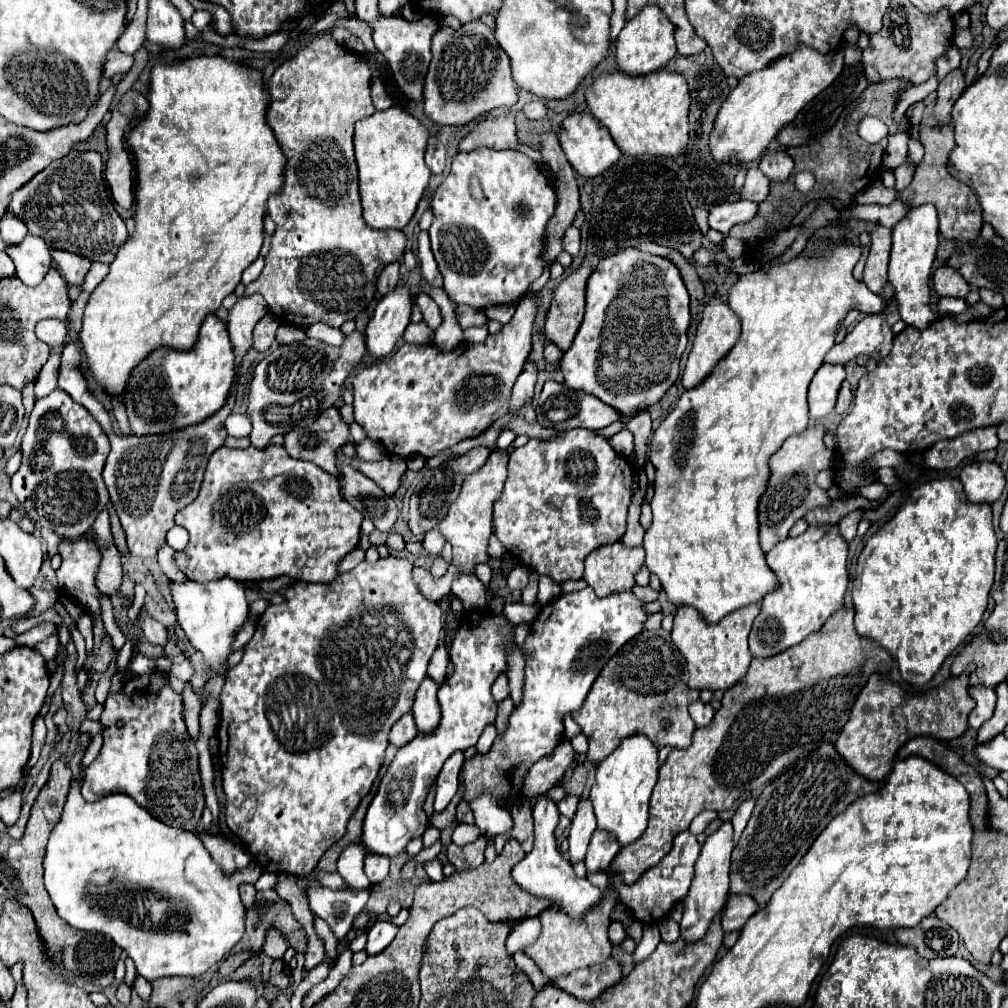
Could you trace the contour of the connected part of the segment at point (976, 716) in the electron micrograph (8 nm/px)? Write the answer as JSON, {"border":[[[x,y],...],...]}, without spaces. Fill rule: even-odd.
{"border":[[[981,685],[979,687],[969,687],[969,693],[975,701],[975,709],[969,713],[969,727],[979,729],[993,715],[997,695],[995,695],[993,689],[985,689]]]}

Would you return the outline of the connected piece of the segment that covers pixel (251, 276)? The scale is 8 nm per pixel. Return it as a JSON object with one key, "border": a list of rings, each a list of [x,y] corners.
{"border":[[[257,257],[257,261],[253,261],[253,263],[243,271],[243,279],[241,279],[241,283],[243,283],[243,285],[249,285],[251,281],[255,281],[255,279],[259,277],[261,269],[263,269],[263,257]]]}

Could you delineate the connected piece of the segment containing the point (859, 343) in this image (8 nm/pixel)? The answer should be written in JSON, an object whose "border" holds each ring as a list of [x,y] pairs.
{"border":[[[867,315],[859,321],[851,333],[845,335],[841,343],[835,343],[827,353],[825,363],[847,365],[861,353],[867,353],[875,361],[881,361],[889,355],[893,343],[893,331],[885,323],[885,315]]]}

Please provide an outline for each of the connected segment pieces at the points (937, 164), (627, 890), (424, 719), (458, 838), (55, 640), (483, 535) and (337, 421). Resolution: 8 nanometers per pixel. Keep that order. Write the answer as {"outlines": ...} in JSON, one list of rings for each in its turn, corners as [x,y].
{"outlines":[[[[953,123],[943,125],[943,127],[929,127],[929,125],[919,125],[921,131],[921,143],[925,147],[925,157],[919,163],[915,177],[911,181],[911,185],[907,189],[901,191],[901,201],[905,203],[905,207],[913,209],[925,203],[931,203],[937,207],[939,213],[939,229],[941,235],[947,239],[959,239],[963,243],[973,243],[979,233],[981,233],[981,225],[983,225],[983,217],[981,217],[981,207],[977,203],[975,193],[961,181],[953,179],[945,165],[949,159],[949,153],[955,145],[953,141]]],[[[683,831],[675,837],[673,841],[673,849],[669,855],[665,855],[659,865],[655,865],[653,869],[645,871],[633,885],[625,885],[619,873],[613,873],[611,877],[611,891],[617,893],[617,899],[633,911],[633,915],[643,921],[643,923],[655,923],[659,919],[663,919],[665,915],[669,915],[671,907],[677,901],[683,901],[689,893],[691,881],[693,881],[693,873],[695,873],[695,861],[701,853],[701,845],[697,841],[697,837],[689,831]]],[[[425,679],[413,701],[413,717],[419,733],[433,733],[437,721],[441,719],[441,707],[437,705],[437,685],[431,679]]],[[[459,823],[459,825],[455,827],[455,831],[453,831],[453,843],[459,845],[459,847],[463,847],[463,845],[467,845],[467,843],[473,843],[473,841],[477,841],[479,837],[481,837],[481,833],[479,833],[479,827],[477,827],[477,825]]],[[[55,631],[55,633],[49,635],[45,641],[37,643],[37,645],[35,645],[35,651],[39,651],[44,659],[49,661],[57,656],[57,645],[59,645],[59,633]]],[[[495,449],[491,451],[489,459],[485,461],[485,465],[469,475],[463,481],[461,487],[461,495],[459,499],[451,505],[447,517],[441,521],[439,531],[441,535],[451,543],[453,547],[453,561],[449,565],[449,571],[441,577],[441,579],[433,579],[433,577],[413,577],[415,585],[419,587],[419,591],[425,595],[425,599],[437,601],[443,595],[447,595],[451,591],[451,581],[459,575],[459,573],[467,573],[471,575],[475,571],[475,567],[479,563],[487,563],[489,555],[487,555],[487,547],[489,547],[489,537],[491,537],[491,513],[493,513],[493,503],[497,501],[497,497],[501,497],[501,489],[507,477],[507,457],[509,453],[505,449]]],[[[337,407],[325,409],[315,423],[285,435],[285,449],[293,459],[311,461],[335,477],[339,477],[335,453],[345,443],[349,443],[349,425]]]]}

